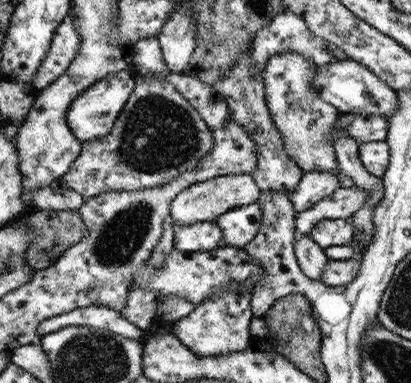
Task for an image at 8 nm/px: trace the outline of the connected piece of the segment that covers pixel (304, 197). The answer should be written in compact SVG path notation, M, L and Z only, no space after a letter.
M328 171L307 172L302 176L301 183L290 194L290 201L294 205L295 214L313 209L321 200L333 195L340 186L342 175Z

